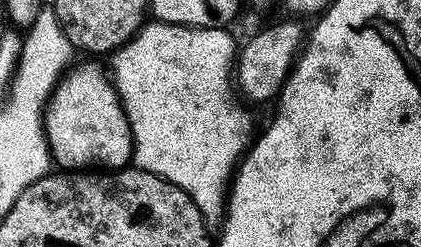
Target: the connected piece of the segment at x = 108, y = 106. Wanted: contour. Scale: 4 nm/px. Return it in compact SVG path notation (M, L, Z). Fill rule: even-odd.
M84 59L81 65L73 64L57 81L47 105L42 110L44 118L44 137L48 140L48 151L53 162L56 161L64 171L88 171L93 167L101 170L123 169L132 161L132 132L116 95L116 86L109 74L95 65L95 60Z

